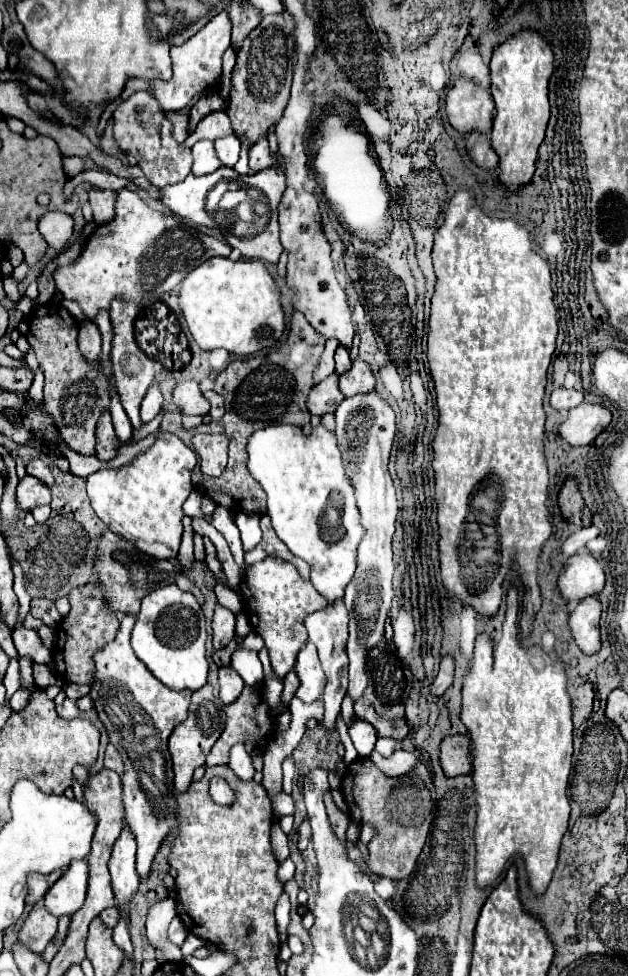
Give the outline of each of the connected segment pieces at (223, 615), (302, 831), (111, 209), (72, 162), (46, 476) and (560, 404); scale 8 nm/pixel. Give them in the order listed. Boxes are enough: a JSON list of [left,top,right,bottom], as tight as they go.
[[211,604,235,650],[297,820,311,852],[89,190,117,222],[63,157,84,178],[27,458,53,486],[549,388,583,412]]

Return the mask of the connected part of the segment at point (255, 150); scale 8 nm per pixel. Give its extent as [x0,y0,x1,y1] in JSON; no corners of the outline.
[249,138,279,172]

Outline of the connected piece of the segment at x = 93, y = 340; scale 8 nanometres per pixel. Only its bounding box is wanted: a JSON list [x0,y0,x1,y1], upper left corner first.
[79,322,101,364]

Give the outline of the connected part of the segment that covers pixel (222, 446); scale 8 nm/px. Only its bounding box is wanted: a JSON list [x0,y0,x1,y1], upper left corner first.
[193,434,229,476]

